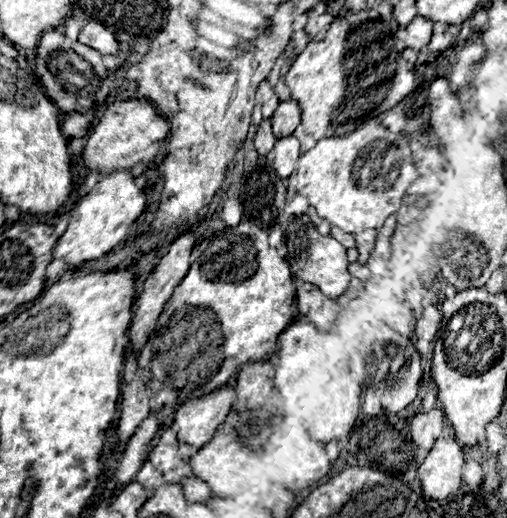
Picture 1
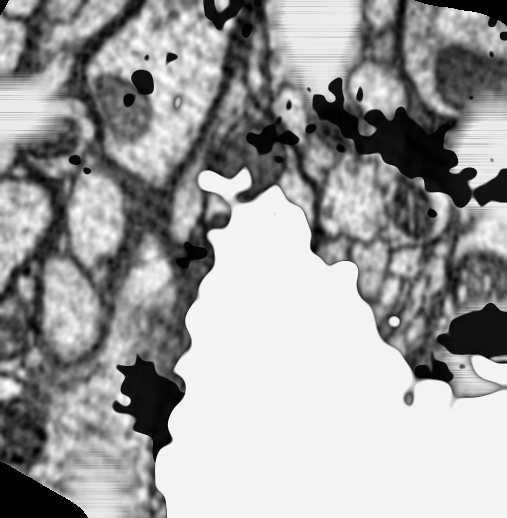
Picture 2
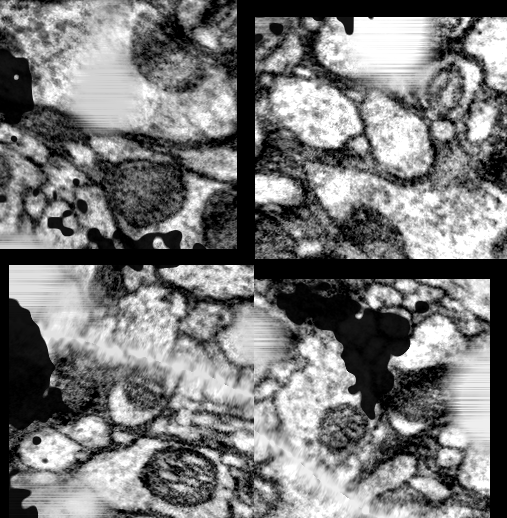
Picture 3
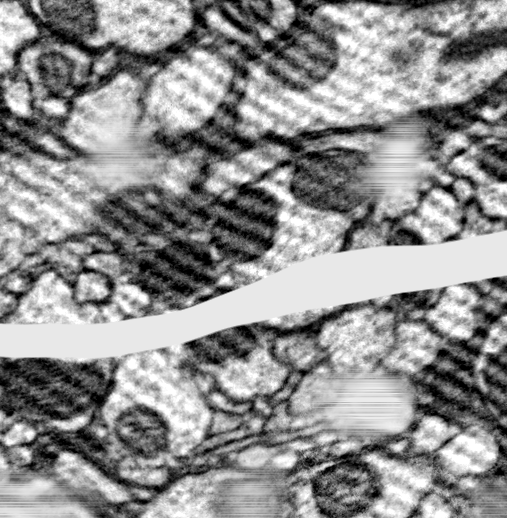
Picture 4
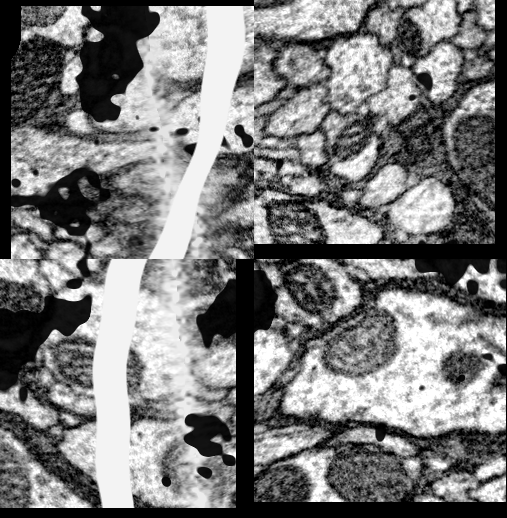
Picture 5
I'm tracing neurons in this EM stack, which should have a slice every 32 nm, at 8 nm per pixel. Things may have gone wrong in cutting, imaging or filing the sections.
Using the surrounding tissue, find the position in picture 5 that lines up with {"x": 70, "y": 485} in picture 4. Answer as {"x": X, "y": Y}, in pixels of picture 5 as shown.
{"x": 1, "y": 406}

